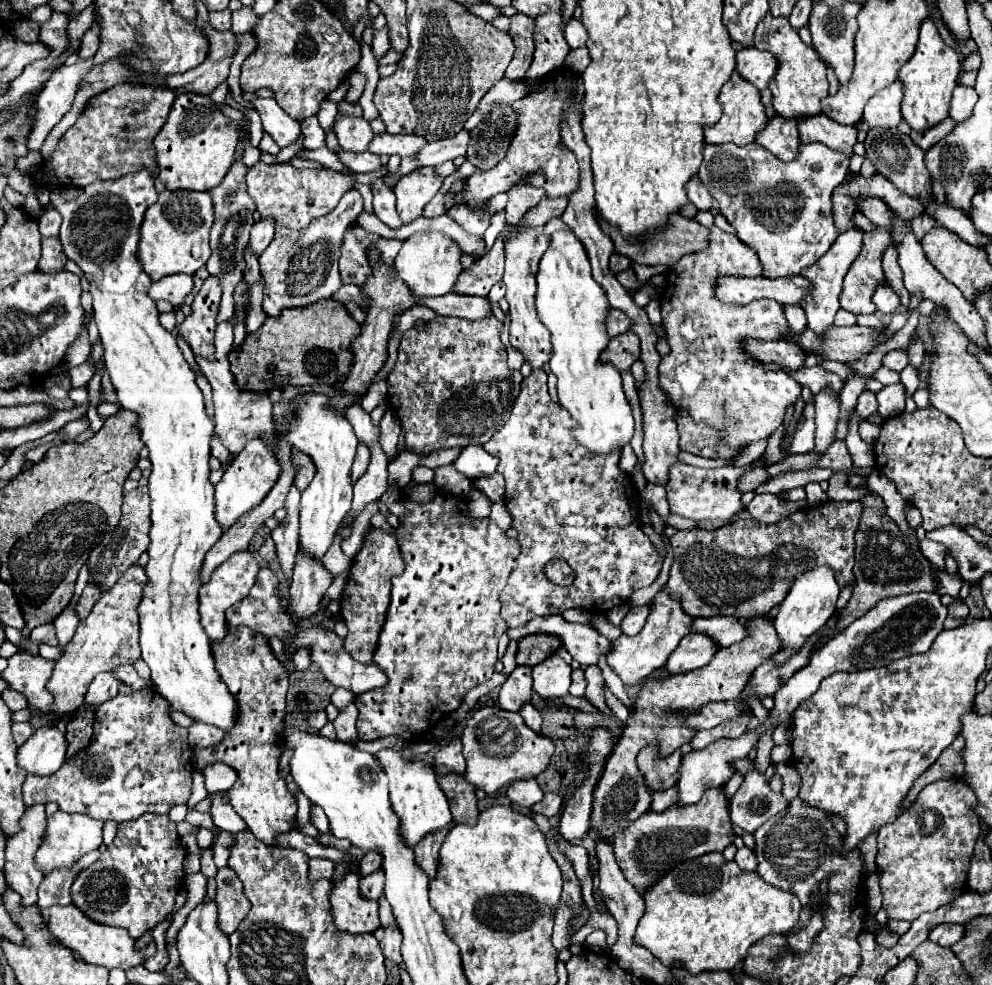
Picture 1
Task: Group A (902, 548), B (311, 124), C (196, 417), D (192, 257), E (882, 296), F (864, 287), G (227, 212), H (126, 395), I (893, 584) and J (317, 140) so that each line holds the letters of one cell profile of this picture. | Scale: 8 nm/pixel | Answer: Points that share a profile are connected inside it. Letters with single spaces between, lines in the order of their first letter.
A I
B J
C H
D
E
F
G

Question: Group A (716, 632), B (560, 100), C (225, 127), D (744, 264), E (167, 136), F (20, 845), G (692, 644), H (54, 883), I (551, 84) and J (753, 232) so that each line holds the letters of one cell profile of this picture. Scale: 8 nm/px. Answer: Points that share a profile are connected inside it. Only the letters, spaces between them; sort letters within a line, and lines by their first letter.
A
B I
C E
D
F
G
H
J

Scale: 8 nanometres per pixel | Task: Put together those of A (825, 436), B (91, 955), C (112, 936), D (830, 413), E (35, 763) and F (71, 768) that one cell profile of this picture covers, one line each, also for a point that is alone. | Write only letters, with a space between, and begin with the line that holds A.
A D
B C
E
F

